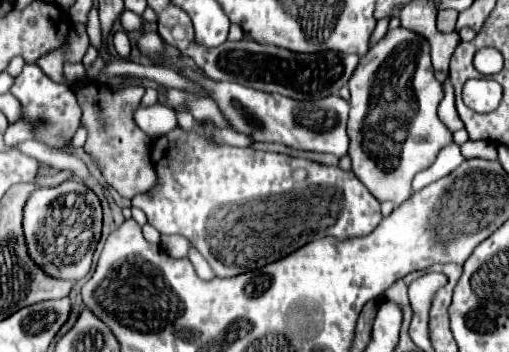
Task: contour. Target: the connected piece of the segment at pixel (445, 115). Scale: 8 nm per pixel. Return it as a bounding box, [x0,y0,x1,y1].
[439,81,463,131]

